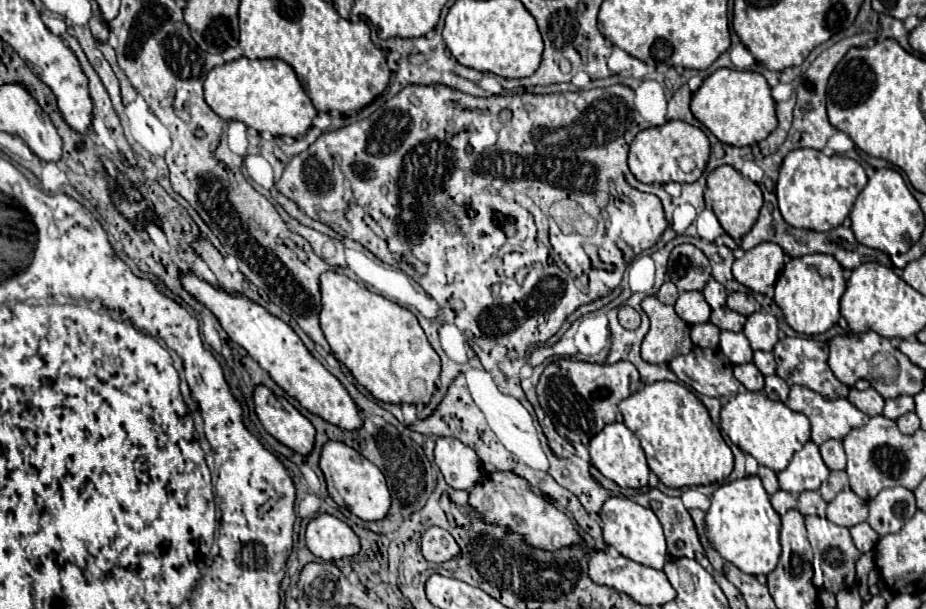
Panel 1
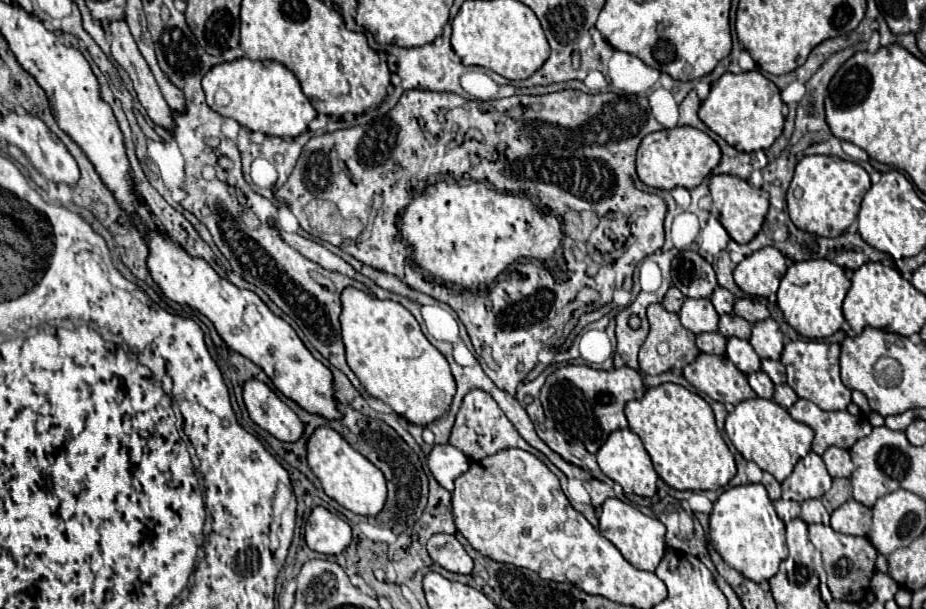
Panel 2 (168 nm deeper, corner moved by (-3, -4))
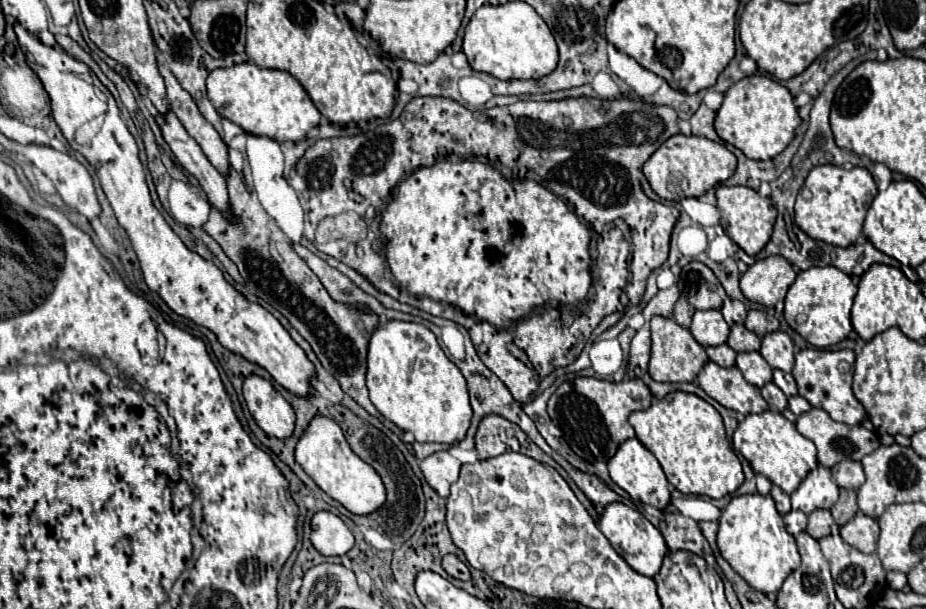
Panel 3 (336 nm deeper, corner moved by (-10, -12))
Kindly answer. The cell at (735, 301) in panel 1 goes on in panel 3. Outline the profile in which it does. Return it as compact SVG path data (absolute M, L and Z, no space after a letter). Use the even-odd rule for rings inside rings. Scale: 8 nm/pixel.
M750 310L748 318L746 318L746 328L752 330L758 338L764 338L768 332L778 330L778 320L770 314L766 314L764 310Z

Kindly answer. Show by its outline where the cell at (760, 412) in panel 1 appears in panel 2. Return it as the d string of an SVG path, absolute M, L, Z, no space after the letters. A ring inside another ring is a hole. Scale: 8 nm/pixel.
M765 398L739 402L735 410L727 416L724 431L745 460L755 462L763 472L775 476L777 482L783 482L793 472L793 466L809 454L815 436L809 426L793 420L785 408Z

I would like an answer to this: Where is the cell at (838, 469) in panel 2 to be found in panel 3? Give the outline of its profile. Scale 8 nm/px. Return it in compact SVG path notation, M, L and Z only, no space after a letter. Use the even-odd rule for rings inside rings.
M842 460L832 466L832 476L840 488L858 490L864 484L864 470L862 464L856 460Z

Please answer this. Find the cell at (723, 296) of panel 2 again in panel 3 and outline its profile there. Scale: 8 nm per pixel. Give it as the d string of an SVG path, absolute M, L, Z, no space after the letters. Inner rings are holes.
M726 300L724 306L722 306L722 314L724 314L724 320L728 324L742 324L746 320L746 306L740 302L740 300Z

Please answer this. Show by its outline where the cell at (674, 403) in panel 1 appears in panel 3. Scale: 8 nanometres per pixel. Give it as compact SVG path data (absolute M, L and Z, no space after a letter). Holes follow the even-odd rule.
M670 392L662 400L654 402L648 410L632 412L630 424L636 430L636 438L656 456L660 462L668 482L680 490L682 494L694 494L694 496L708 496L708 498L724 498L726 494L732 494L738 490L738 486L744 482L742 466L738 456L734 454L726 432L722 424L722 416L716 412L714 406L710 406L706 400L698 398L696 394L688 392Z

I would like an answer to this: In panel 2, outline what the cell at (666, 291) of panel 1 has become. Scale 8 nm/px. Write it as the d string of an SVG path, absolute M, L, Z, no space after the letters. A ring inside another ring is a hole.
M671 286L669 288L669 292L665 294L665 300L663 300L663 306L669 310L669 312L673 312L673 314L677 314L679 310L681 310L681 304L683 304L683 300L685 300L685 296L679 292L679 288L675 288L675 286Z

